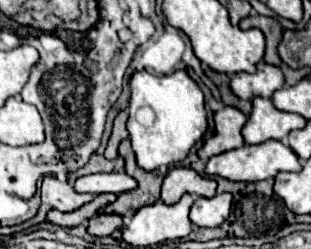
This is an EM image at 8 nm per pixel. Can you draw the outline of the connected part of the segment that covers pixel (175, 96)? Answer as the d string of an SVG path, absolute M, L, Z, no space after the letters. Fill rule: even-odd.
M145 70L135 72L129 100L129 140L137 156L137 164L151 172L161 166L171 166L187 158L189 150L207 132L207 112L203 92L187 72L177 70L167 76L155 76Z

